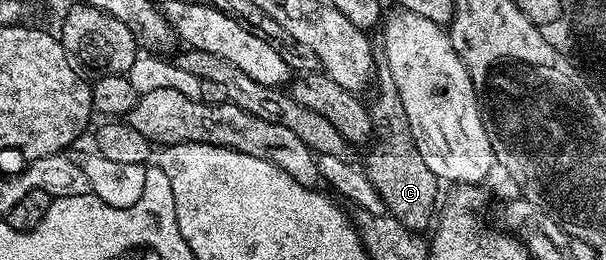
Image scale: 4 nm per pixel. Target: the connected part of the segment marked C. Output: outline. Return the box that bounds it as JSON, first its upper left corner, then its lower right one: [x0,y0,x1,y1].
[362,67,441,231]

